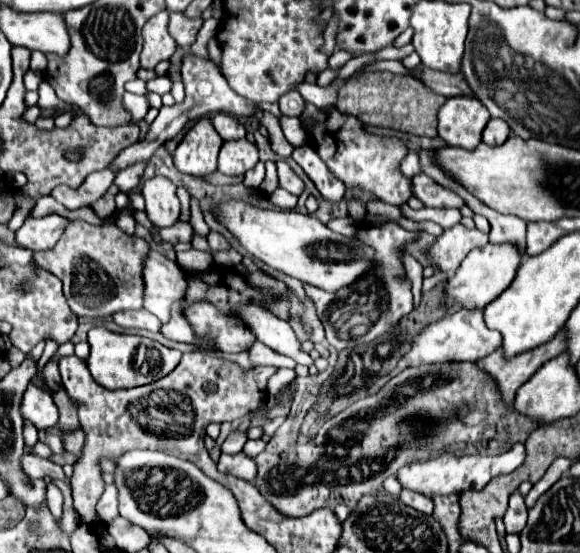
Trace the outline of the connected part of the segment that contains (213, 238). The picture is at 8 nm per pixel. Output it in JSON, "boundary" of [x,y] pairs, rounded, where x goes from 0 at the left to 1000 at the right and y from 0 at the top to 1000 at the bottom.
{"boundary":[[[362,418],[359,421],[359,439],[362,439],[362,450],[366,454],[376,454],[376,450],[393,450],[393,436],[386,432],[386,425],[379,425],[376,418]]]}

